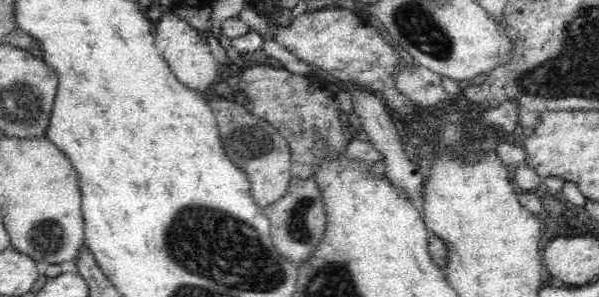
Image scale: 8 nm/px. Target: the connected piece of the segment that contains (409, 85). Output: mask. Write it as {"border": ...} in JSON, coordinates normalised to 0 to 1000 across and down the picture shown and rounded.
{"border":[[[681,219],[661,253],[661,296],[684,330],[693,354],[713,367],[735,367],[735,347],[748,347],[748,313],[736,286],[738,259],[720,232]]]}

